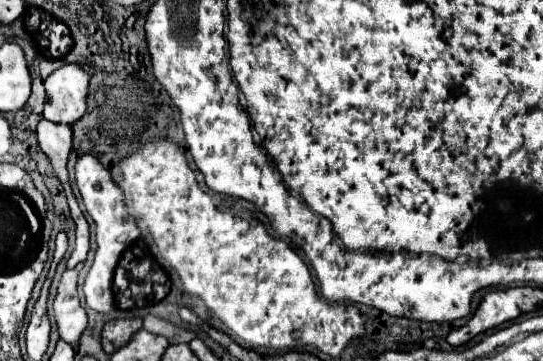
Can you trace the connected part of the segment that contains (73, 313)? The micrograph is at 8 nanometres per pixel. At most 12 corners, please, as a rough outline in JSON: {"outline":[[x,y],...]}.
{"outline":[[80,267],[64,271],[54,299],[60,339],[74,345],[88,325],[76,293]]}

